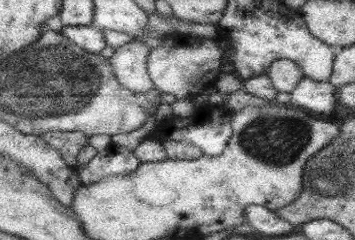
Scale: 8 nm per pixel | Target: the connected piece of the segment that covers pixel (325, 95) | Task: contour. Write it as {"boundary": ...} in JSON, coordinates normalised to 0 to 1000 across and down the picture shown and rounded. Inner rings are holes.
{"boundary":[[[856,317],[856,329],[817,388],[817,438],[845,438],[856,454],[890,471],[935,471],[952,433],[952,388],[927,333],[885,338]]]}

